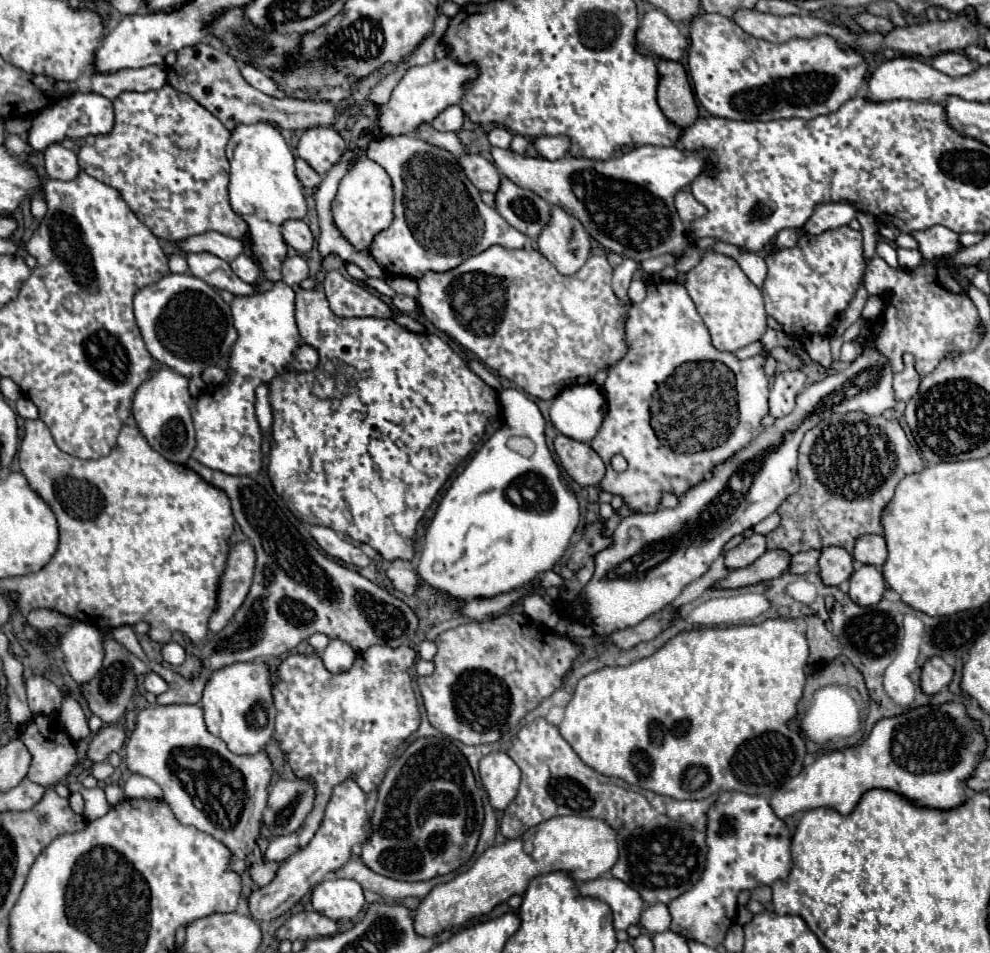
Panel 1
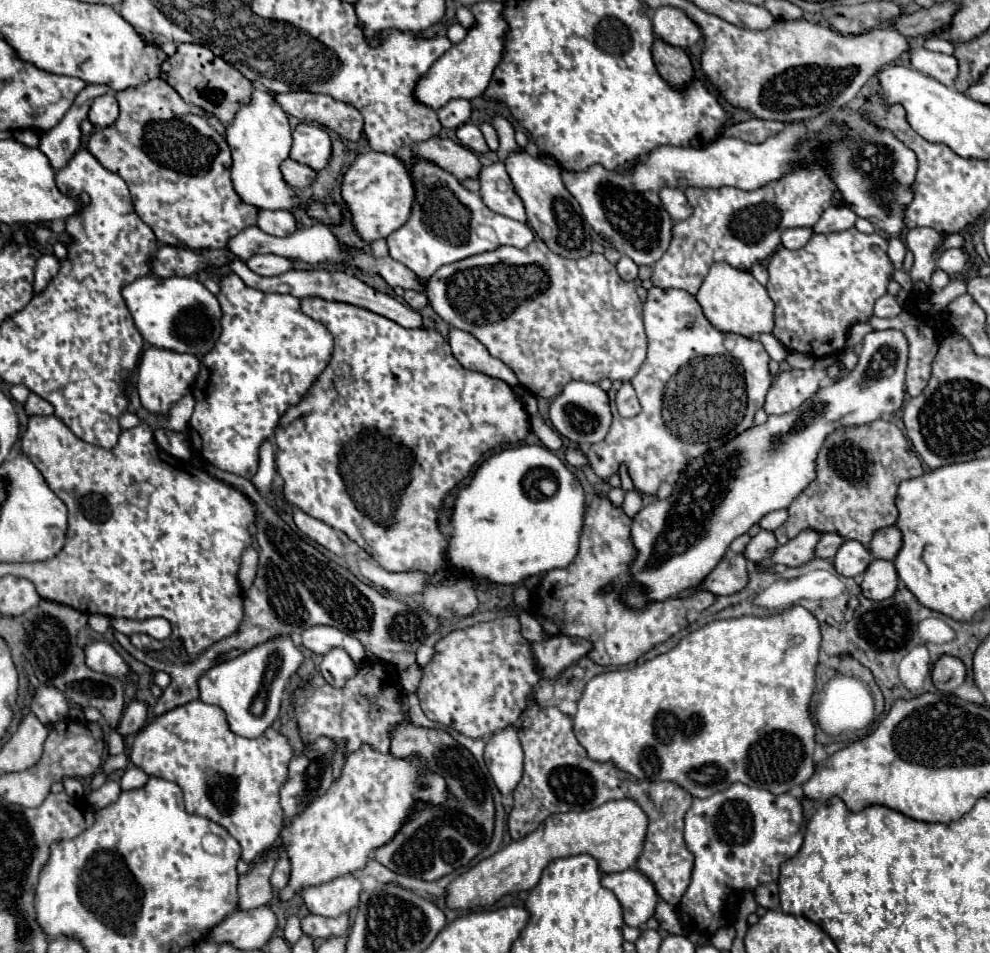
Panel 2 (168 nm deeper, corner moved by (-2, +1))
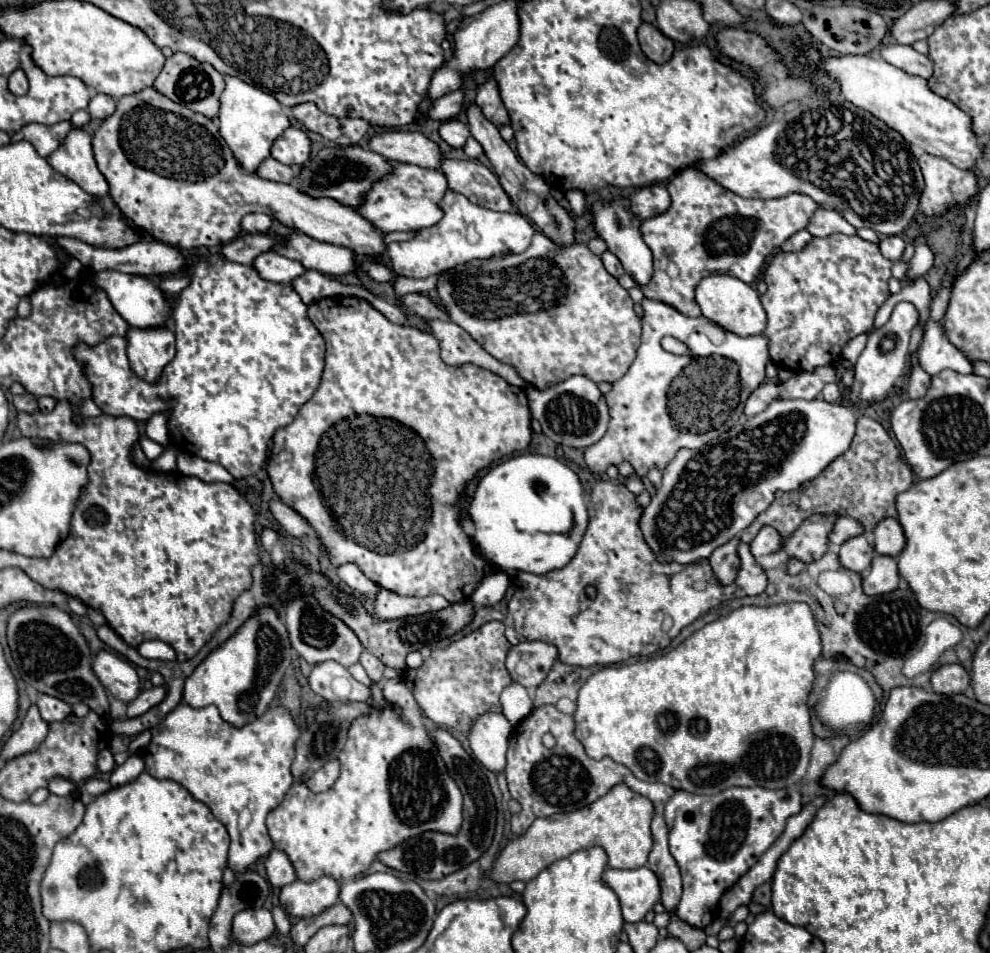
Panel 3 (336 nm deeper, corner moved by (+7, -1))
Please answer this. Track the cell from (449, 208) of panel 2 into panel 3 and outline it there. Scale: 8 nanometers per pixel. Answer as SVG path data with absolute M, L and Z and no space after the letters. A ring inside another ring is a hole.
M448 191L444 195L442 209L444 209L444 219L440 223L418 231L418 235L408 243L388 245L388 257L398 275L424 279L474 259L490 259L494 255L502 257L508 253L522 253L528 249L532 235L536 233L534 225L524 215L498 213L498 211L480 207L454 191Z

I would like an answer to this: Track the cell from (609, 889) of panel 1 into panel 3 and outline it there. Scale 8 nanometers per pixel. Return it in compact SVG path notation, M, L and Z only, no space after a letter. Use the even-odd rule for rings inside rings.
M650 867L608 869L604 881L620 899L626 923L638 923L660 901L660 881Z

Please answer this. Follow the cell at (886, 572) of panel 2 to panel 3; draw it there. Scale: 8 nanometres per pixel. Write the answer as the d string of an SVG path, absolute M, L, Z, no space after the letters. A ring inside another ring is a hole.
M876 555L872 559L872 567L864 573L862 585L866 595L882 595L894 591L898 587L898 581L900 581L900 573L896 559L888 555Z

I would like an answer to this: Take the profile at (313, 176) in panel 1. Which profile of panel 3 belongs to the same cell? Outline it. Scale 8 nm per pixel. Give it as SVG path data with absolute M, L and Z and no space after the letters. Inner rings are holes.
M266 157L258 165L256 175L262 177L262 179L268 179L268 181L278 181L278 183L290 183L294 179L292 167L288 167L284 163L278 163L274 157Z

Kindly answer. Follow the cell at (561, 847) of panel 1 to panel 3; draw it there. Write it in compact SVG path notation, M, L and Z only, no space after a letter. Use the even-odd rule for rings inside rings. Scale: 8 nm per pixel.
M626 783L614 785L604 797L596 799L592 805L582 809L560 813L544 819L536 819L530 829L510 841L500 857L496 859L496 867L492 873L494 881L512 883L516 879L530 881L538 871L546 869L556 859L572 855L574 851L588 847L602 847L608 853L610 867L618 869L638 869L648 863L648 853L652 849L652 823L654 805L648 797L634 793Z

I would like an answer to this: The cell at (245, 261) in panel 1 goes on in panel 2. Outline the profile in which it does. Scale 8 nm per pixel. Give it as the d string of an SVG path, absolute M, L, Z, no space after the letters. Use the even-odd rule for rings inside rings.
M255 255L249 257L245 261L245 265L263 277L271 277L271 275L281 275L285 271L289 271L293 267L293 263L287 257L277 257L277 255Z

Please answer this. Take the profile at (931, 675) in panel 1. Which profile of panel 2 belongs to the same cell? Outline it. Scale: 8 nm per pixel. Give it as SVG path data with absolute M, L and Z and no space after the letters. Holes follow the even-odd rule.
M943 655L939 657L939 661L933 665L931 671L931 681L933 685L943 691L943 693L951 693L953 689L957 689L963 681L965 681L965 665L951 655Z

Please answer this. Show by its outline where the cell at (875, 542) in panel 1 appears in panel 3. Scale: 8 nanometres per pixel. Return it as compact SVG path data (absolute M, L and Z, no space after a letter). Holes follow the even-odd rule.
M894 517L882 519L874 529L874 549L880 555L890 555L896 559L904 547L906 547L906 535L900 521Z

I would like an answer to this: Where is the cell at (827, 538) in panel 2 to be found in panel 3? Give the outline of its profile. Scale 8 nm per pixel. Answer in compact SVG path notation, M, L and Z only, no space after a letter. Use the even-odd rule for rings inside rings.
M840 517L834 525L834 531L830 533L830 541L842 545L846 539L862 535L862 533L864 533L864 527L860 521L856 521L852 517Z

